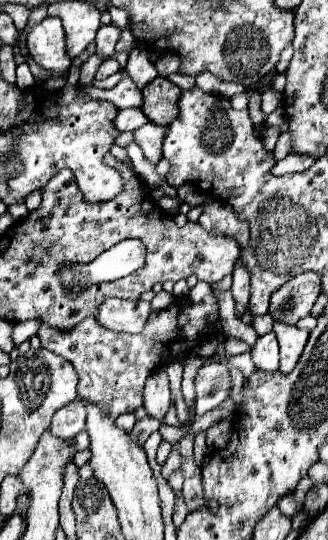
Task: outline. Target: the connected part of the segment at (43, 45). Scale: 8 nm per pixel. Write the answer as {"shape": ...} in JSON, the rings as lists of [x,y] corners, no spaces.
{"shape":[[[48,16],[30,30],[28,50],[36,64],[46,68],[54,78],[64,76],[72,64],[70,56],[66,54],[64,28],[58,18]]]}

